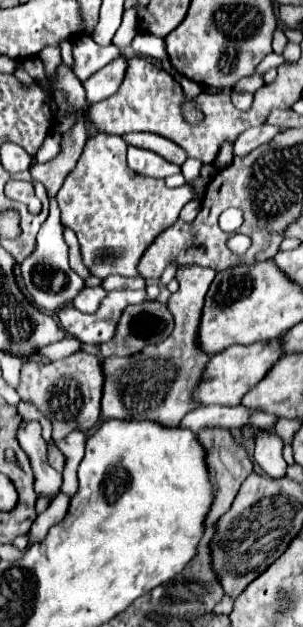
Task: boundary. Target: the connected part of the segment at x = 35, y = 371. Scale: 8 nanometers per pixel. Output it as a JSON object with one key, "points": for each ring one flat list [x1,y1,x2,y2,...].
{"points":[[83,351,57,361,25,361,17,393,21,401,33,403,53,423,53,439,59,441,75,429,91,429,101,413,101,361]]}

